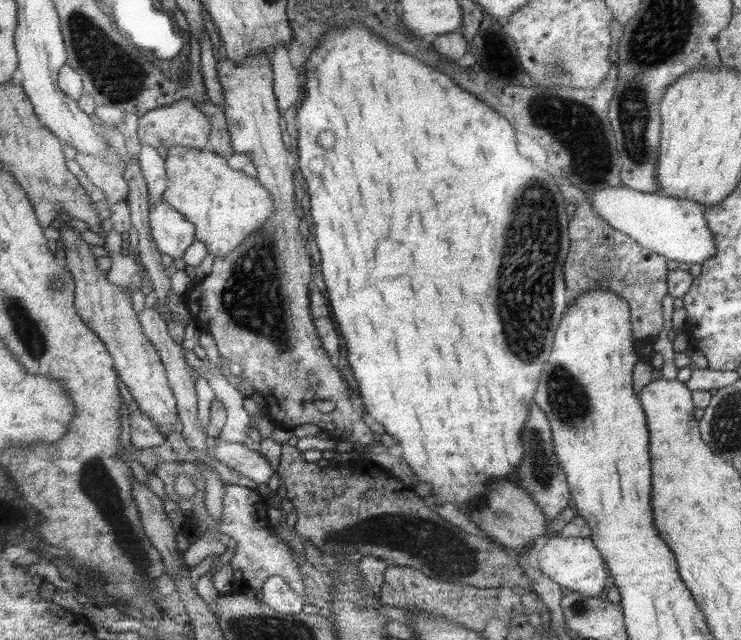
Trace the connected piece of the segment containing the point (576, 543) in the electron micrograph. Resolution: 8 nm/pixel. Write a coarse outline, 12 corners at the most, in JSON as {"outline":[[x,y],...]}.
{"outline":[[547,536],[540,572],[597,598],[607,570],[589,537]]}

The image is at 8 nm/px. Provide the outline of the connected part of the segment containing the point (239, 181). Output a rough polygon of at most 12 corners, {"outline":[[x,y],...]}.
{"outline":[[173,145],[161,201],[225,256],[272,196],[213,152]]}

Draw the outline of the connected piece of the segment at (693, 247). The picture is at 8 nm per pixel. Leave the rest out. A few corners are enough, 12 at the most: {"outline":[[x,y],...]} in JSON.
{"outline":[[621,186],[591,190],[594,212],[663,258],[715,253],[704,206]]}

